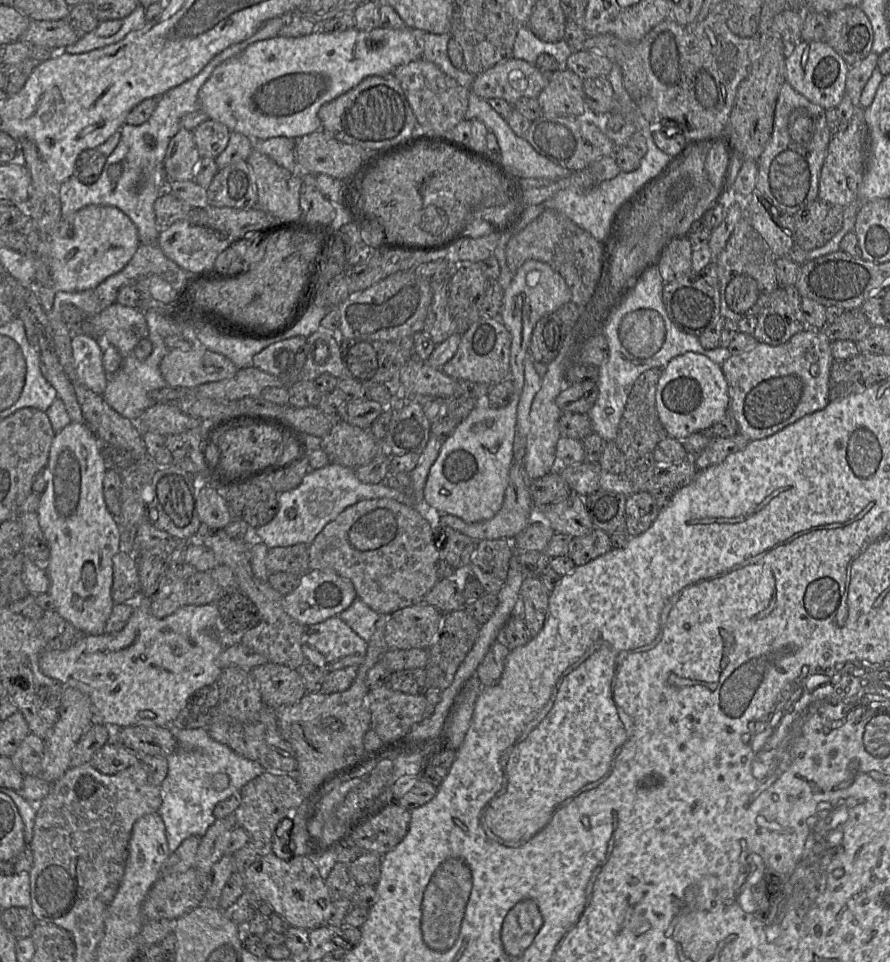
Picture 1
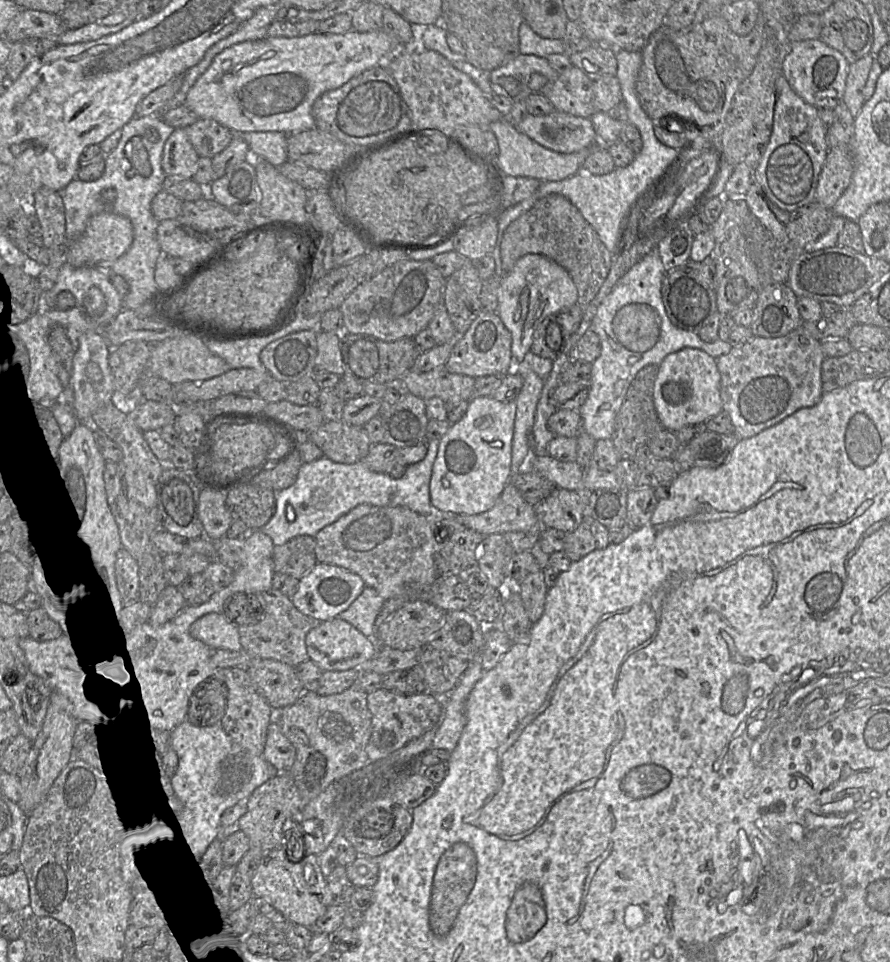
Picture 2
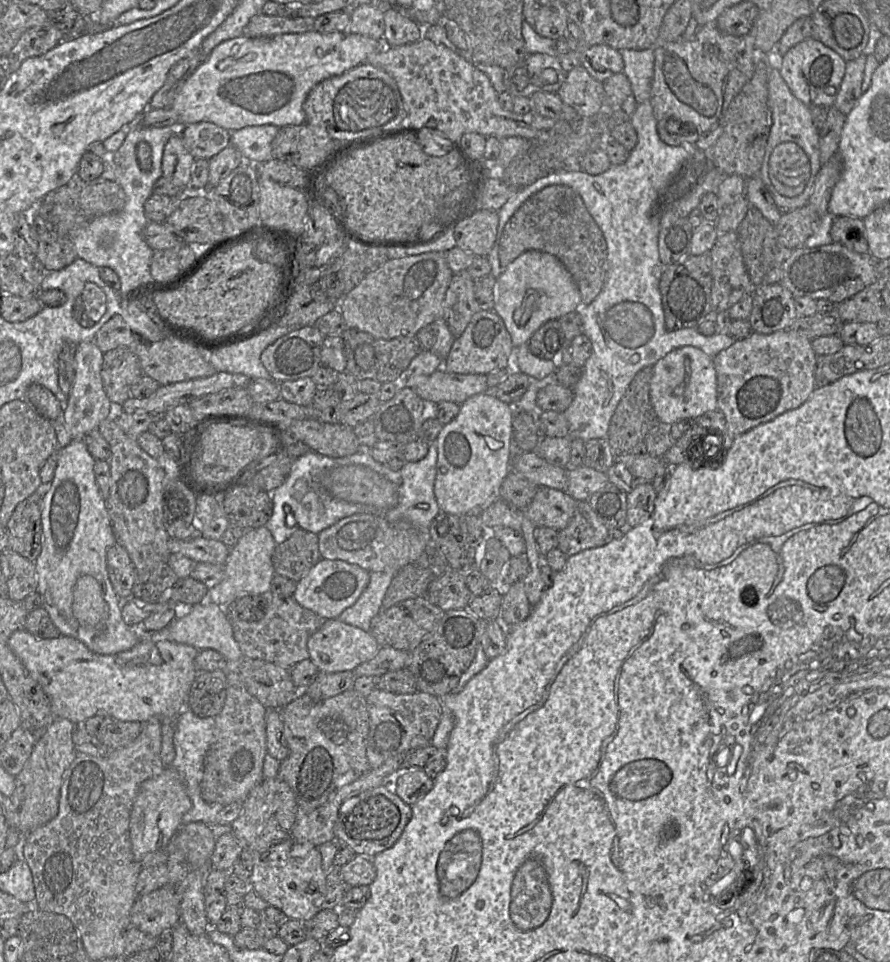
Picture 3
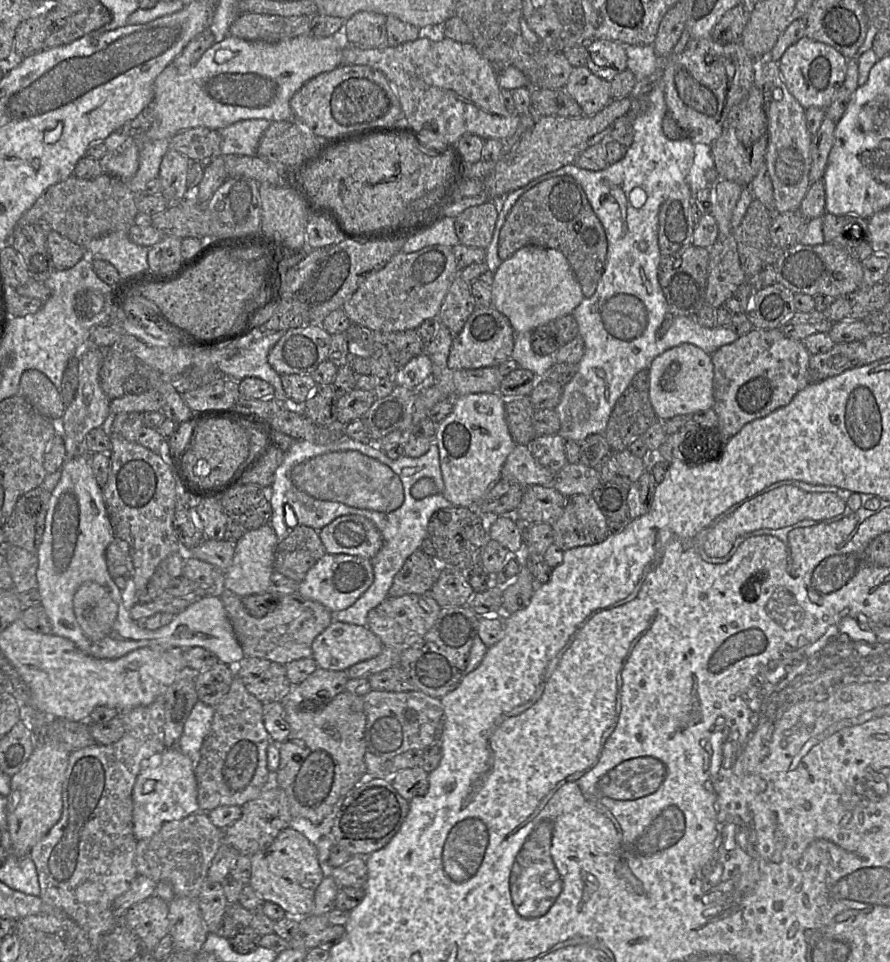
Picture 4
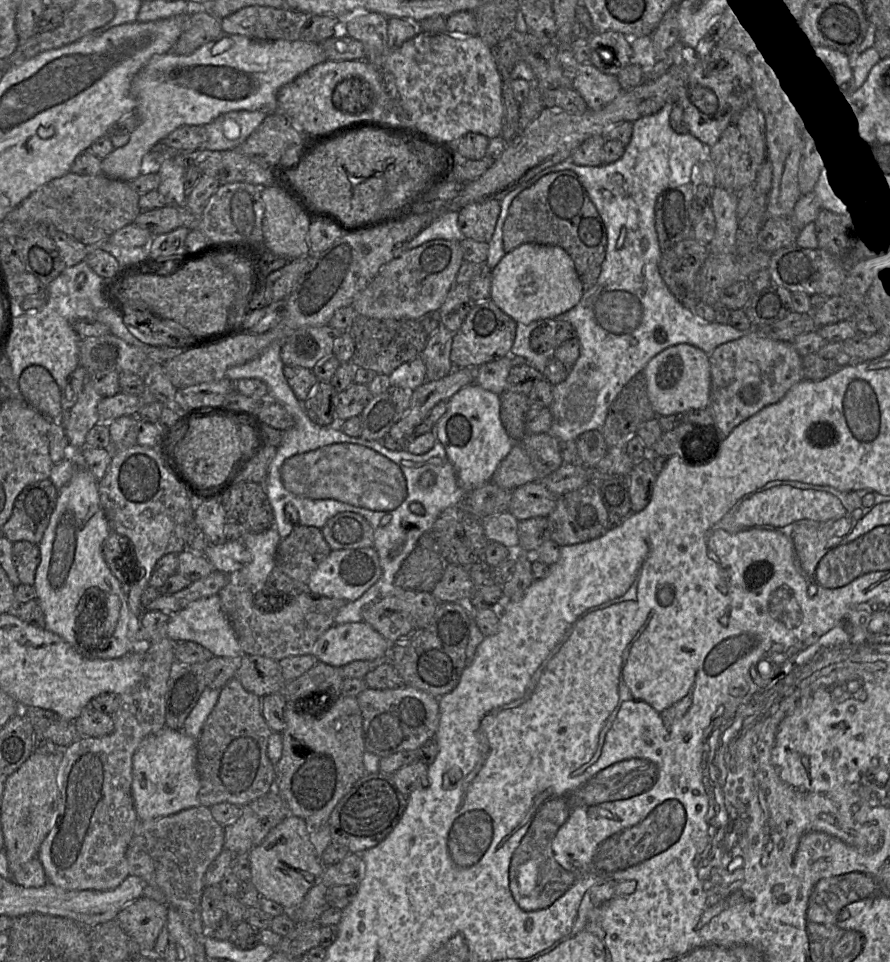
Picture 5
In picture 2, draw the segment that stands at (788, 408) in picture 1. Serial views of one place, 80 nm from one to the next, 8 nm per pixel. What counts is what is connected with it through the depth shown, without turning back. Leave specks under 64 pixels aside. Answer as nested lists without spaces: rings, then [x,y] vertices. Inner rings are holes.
[[[802,328],[776,338],[754,336],[745,343],[732,347],[729,353],[718,357],[716,364],[721,376],[723,410],[728,413],[734,425],[733,434],[738,439],[753,437],[797,410],[817,404],[823,394],[821,367],[824,358],[820,341]]]

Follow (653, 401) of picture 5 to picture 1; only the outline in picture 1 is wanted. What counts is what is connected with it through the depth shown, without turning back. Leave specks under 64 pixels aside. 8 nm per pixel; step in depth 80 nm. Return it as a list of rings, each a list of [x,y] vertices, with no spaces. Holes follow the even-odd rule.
[[[686,352],[663,369],[656,390],[656,409],[668,436],[683,440],[690,434],[711,428],[728,413],[728,384],[721,365],[704,355]]]

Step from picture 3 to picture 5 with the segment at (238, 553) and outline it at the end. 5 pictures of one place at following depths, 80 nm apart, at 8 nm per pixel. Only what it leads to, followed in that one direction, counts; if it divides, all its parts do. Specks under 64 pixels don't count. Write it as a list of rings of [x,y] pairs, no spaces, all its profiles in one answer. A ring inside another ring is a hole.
[[[275,527],[261,533],[247,533],[242,542],[251,553],[251,561],[232,573],[232,580],[244,584],[253,592],[263,589],[268,575],[275,568],[275,553],[280,540]]]

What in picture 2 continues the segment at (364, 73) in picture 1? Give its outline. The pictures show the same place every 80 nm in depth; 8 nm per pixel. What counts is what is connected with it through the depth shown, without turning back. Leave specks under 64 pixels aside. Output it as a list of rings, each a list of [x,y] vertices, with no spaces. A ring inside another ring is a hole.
[[[351,29],[344,34],[324,34],[316,31],[315,33],[301,37],[285,38],[267,36],[260,40],[241,42],[226,48],[215,56],[208,69],[197,79],[195,84],[189,90],[184,105],[195,113],[199,119],[215,120],[235,134],[265,131],[278,131],[285,134],[295,134],[301,131],[316,128],[315,120],[312,115],[312,105],[320,95],[327,91],[341,87],[363,71],[381,64],[387,60],[387,58],[392,56],[398,49],[400,48],[397,48],[396,43],[382,30],[358,32]]]

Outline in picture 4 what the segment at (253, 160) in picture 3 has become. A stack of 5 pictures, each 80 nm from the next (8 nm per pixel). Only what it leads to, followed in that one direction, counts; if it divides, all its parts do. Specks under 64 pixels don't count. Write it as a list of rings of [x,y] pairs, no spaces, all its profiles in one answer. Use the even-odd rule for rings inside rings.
[[[247,119],[219,129],[218,131],[222,138],[220,155],[256,156],[260,139],[270,124],[271,121],[265,119]]]

